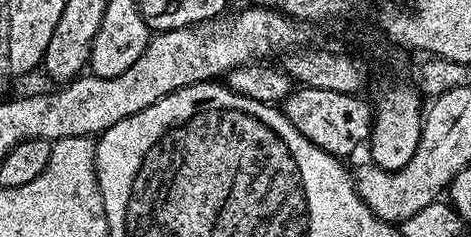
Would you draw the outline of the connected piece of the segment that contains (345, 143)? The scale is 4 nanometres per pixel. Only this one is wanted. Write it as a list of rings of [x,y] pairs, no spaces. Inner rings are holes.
[[[302,86],[294,88],[283,101],[283,109],[287,120],[311,140],[320,150],[325,150],[338,160],[345,160],[348,154],[353,154],[357,149],[368,143],[373,132],[372,105],[364,102],[364,97],[343,92],[326,92],[323,88],[307,88]]]

